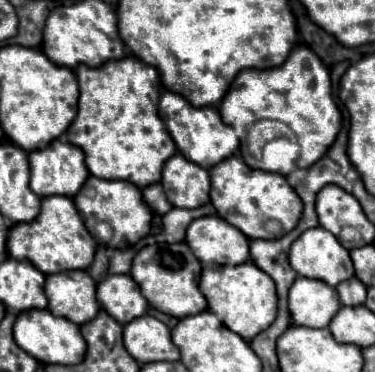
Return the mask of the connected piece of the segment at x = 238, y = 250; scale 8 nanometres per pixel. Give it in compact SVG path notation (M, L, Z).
M218 215L194 219L186 231L186 243L202 263L240 265L250 257L250 241Z

